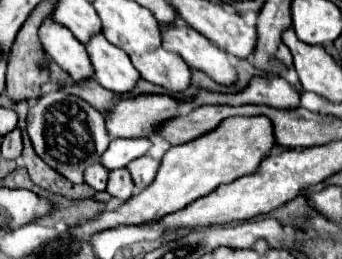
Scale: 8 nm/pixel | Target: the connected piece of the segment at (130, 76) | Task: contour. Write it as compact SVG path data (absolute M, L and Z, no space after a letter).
M104 34L94 36L88 44L86 50L90 54L90 60L94 64L94 78L100 86L116 92L118 96L128 94L136 88L140 74L132 66L128 54L120 50L118 46L110 44Z

